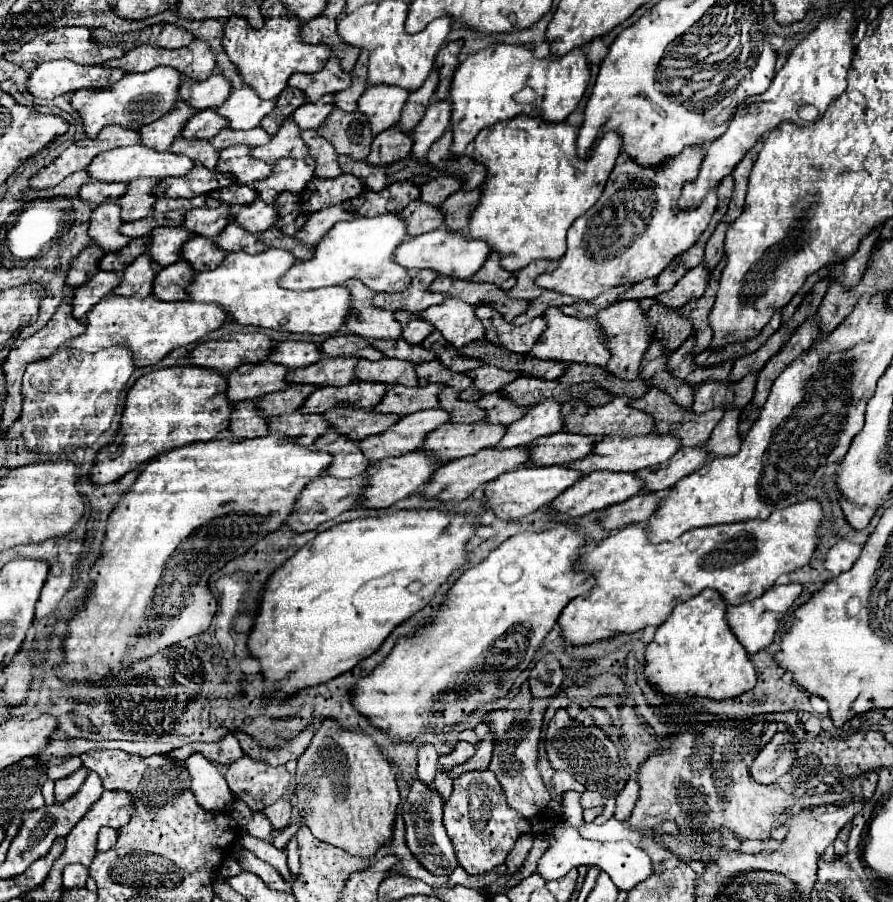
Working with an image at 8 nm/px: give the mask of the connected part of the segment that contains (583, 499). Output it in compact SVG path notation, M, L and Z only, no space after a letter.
M596 470L570 486L558 500L552 502L552 508L568 512L570 516L582 516L636 496L644 492L644 488L644 480L636 472Z

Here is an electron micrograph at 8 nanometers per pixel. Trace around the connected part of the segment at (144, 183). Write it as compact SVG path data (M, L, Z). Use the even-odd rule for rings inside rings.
M138 178L128 182L128 192L122 196L120 206L122 206L122 220L132 222L150 216L156 204L156 194L154 188L158 186L160 180L156 178Z

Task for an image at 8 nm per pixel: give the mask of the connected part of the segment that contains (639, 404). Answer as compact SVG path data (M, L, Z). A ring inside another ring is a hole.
M652 388L642 398L632 400L630 406L650 412L656 420L656 432L674 432L676 436L680 436L682 448L704 444L726 412L722 406L718 406L710 412L696 414L690 408L678 406L672 396L660 388Z

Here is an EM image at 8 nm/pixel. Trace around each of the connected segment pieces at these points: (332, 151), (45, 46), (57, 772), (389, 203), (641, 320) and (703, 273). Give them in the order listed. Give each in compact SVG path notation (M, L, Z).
M304 130L302 132L304 142L310 148L310 156L314 156L316 160L316 176L318 178L334 178L340 176L340 166L338 166L338 152L336 148L322 138L316 130Z
M66 26L66 28L56 28L56 30L50 30L46 34L36 36L28 44L24 44L18 52L8 52L6 58L10 62L16 62L16 64L24 64L24 62L30 62L30 60L40 64L40 62L60 60L60 58L72 60L76 64L104 64L110 58L120 58L124 52L126 50L124 50L122 44L118 44L118 46L104 46L100 42L94 42L92 40L92 30L86 28L86 26Z
M74 756L74 758L66 758L66 760L60 762L60 764L48 766L48 778L52 778L52 780L66 778L66 776L70 776L74 770L78 770L80 766L82 766L82 760L80 760L78 756Z
M394 182L384 188L384 214L400 212L416 198L420 198L420 188L414 182Z
M618 300L614 304L610 304L608 308L602 308L596 314L596 320L602 324L602 330L608 336L608 344L610 344L610 352L612 358L606 364L606 370L626 378L626 380L634 380L640 376L640 362L644 352L648 350L652 336L654 336L654 326L650 324L646 312L640 308L638 300Z
M698 264L696 268L690 268L686 276L682 276L672 290L664 292L662 296L656 296L656 300L670 308L682 308L686 302L696 300L704 294L708 280L710 280L710 270L704 264Z

